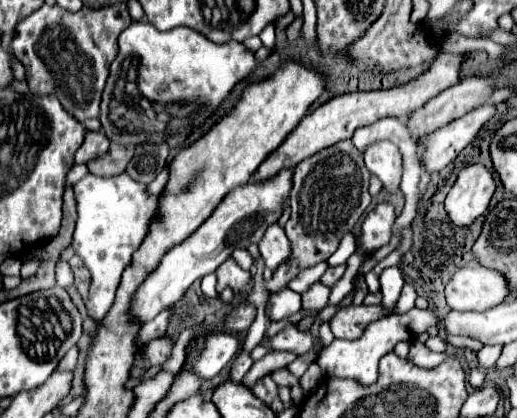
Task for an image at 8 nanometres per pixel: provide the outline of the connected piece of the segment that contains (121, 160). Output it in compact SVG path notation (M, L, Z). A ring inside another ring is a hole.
M113 143L113 145L109 147L109 153L107 153L105 157L87 163L89 173L95 173L95 175L99 175L99 177L121 175L121 173L125 173L127 163L131 161L131 155L133 155L133 151L131 151L129 147L123 147L123 145Z

